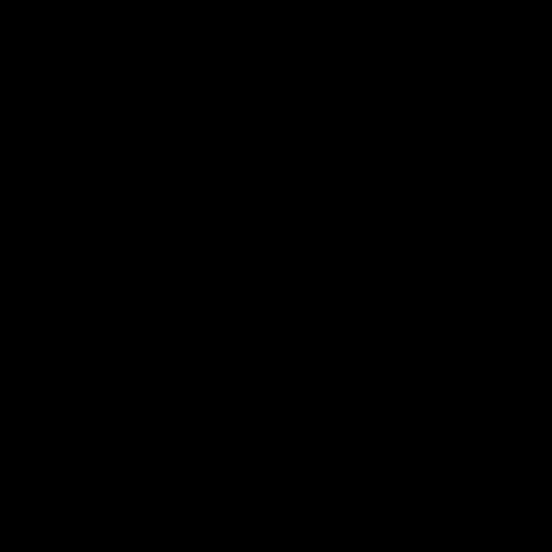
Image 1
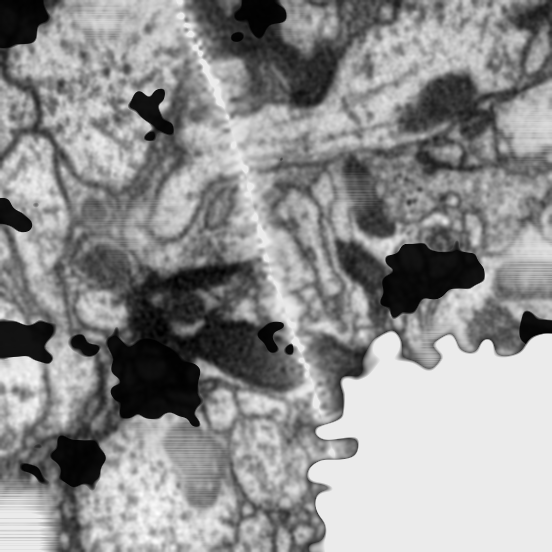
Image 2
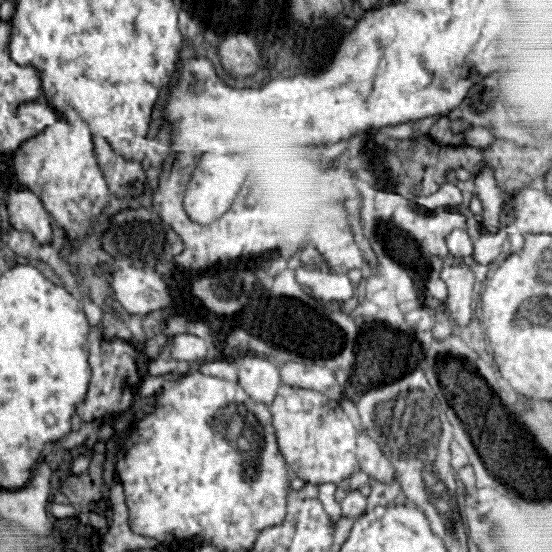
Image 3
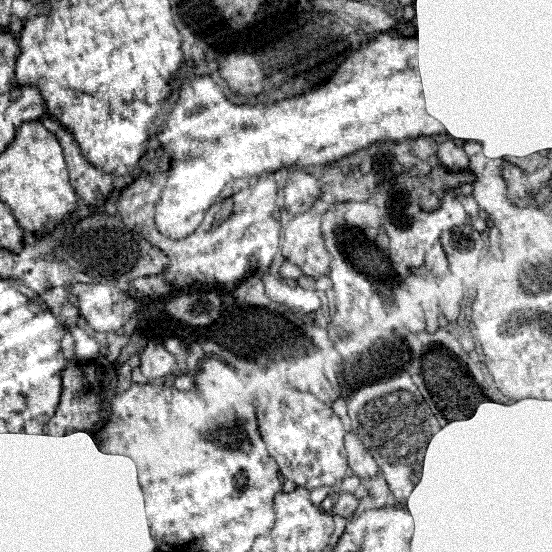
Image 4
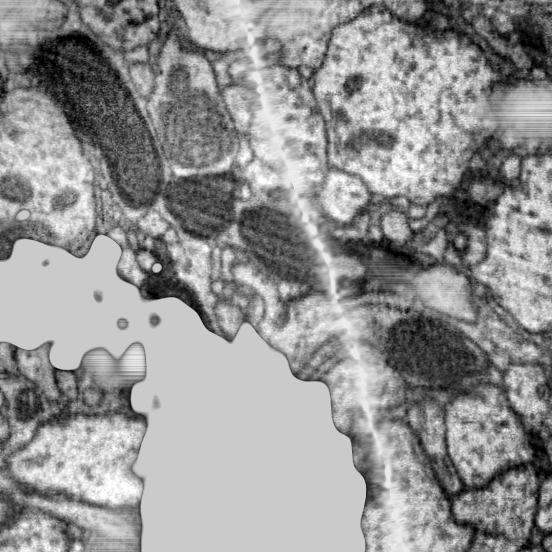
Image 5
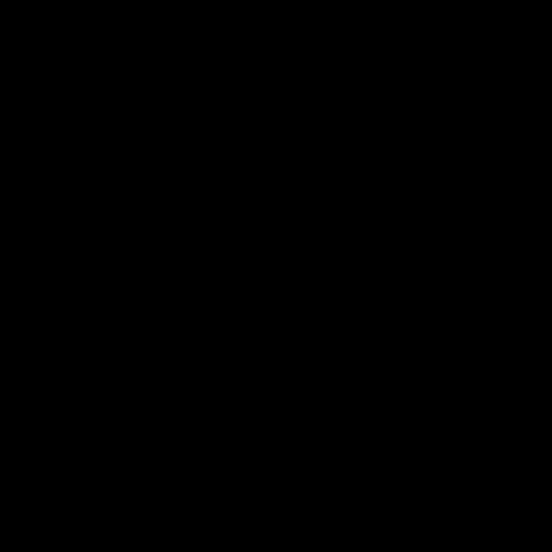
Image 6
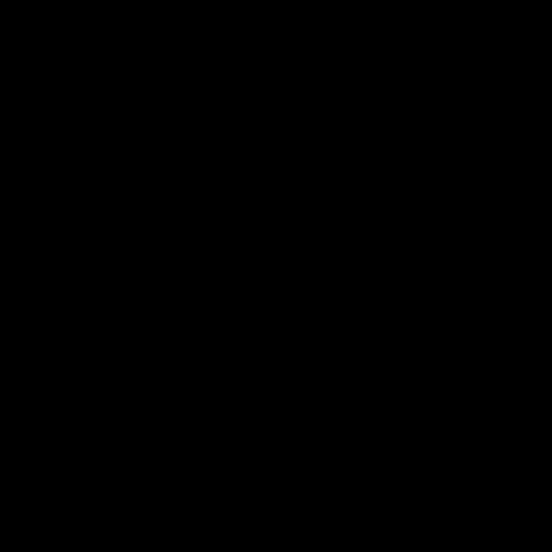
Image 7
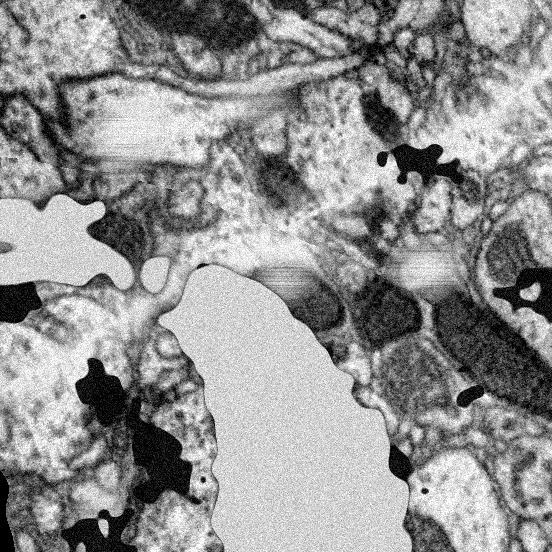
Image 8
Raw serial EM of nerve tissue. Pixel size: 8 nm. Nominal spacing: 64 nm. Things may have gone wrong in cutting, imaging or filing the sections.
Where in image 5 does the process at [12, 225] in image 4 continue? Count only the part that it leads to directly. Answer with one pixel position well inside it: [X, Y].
[525, 385]

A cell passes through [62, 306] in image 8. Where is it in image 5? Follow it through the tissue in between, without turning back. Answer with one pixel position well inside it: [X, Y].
[446, 290]

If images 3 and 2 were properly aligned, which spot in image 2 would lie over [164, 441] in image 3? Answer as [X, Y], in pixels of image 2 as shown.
[116, 461]

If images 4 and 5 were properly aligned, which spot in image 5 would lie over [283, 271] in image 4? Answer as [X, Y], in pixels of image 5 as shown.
[256, 303]

